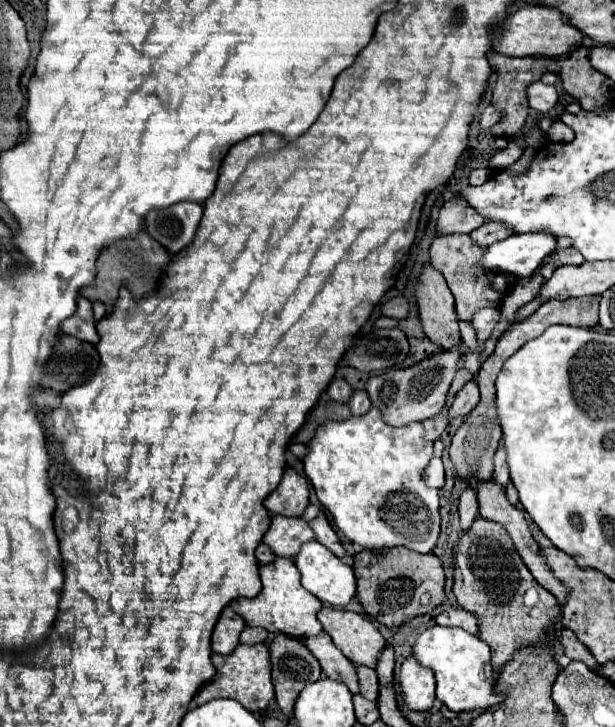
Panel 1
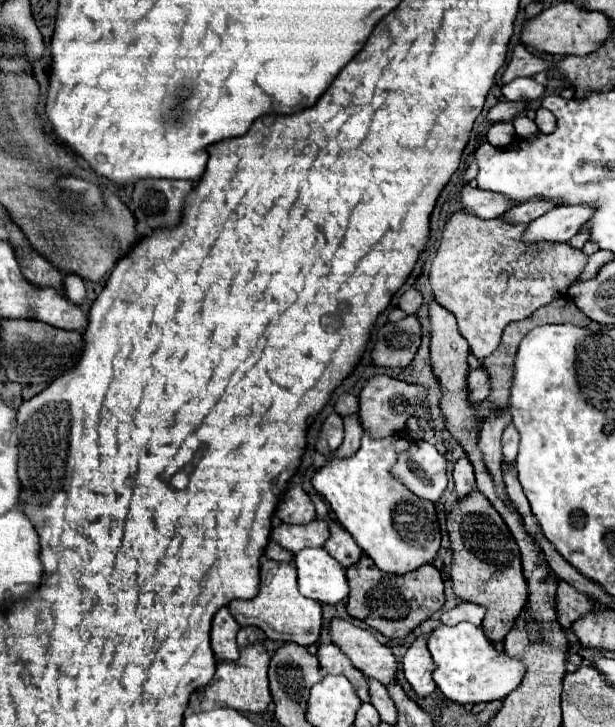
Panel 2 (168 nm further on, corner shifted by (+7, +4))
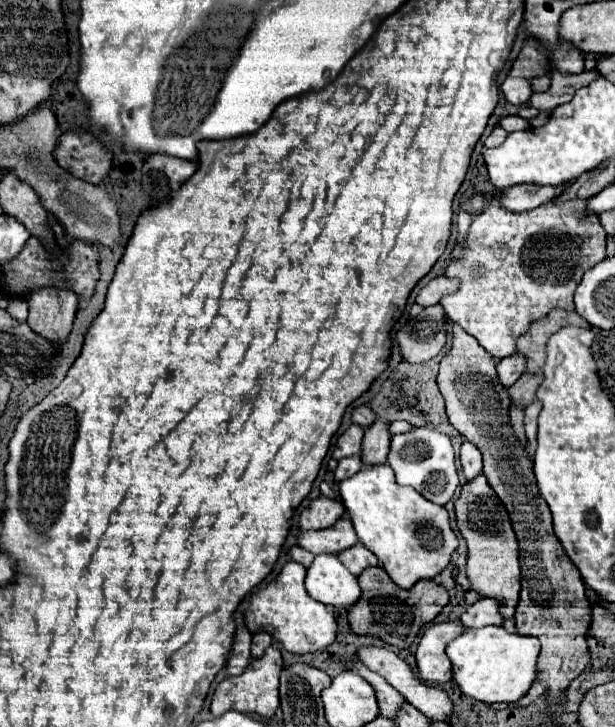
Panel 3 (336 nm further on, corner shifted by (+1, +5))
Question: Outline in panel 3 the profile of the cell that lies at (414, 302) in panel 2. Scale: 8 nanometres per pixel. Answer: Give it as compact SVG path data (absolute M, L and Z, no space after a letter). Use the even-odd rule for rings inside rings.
M446 275L436 277L436 279L432 279L432 281L418 293L416 303L420 303L422 307L436 305L436 303L440 303L442 297L458 291L458 285L460 285L458 279L450 279L450 277L446 277Z

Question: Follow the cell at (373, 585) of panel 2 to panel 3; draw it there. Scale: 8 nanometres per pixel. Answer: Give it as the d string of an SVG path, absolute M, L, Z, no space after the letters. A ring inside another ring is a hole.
M382 567L364 569L358 581L362 587L362 595L358 603L352 605L348 611L350 629L356 635L380 637L384 643L390 643L398 649L408 649L416 639L418 631L426 623L434 621L442 607L448 603L448 591L442 585L436 585L434 581L420 581L410 591L404 591L388 577Z

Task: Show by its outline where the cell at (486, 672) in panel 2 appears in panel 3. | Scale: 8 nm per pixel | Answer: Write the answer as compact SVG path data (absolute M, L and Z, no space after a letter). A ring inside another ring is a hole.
M504 627L468 629L456 637L446 649L454 665L454 681L468 697L482 703L516 703L536 681L536 663L540 641L536 637L506 631Z

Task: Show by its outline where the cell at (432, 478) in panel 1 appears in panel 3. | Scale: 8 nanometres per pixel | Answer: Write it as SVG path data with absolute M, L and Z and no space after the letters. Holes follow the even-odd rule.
M412 427L406 433L392 435L388 465L394 469L398 485L414 487L422 497L436 505L446 505L454 497L454 491L460 483L452 441L448 435L432 427Z

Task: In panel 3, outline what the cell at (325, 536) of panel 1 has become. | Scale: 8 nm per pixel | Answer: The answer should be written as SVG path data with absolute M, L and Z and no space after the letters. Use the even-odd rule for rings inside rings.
M358 543L358 545L354 545L354 547L350 547L350 549L346 549L346 551L342 551L340 555L338 555L338 559L346 565L346 569L352 573L352 575L360 575L366 567L376 567L378 565L378 557L370 551L370 549L366 549L362 543Z

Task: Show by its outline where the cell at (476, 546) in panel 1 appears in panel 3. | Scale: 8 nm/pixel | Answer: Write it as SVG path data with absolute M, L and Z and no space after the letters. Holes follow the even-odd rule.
M484 475L468 481L456 501L456 523L468 543L468 579L472 589L482 597L494 597L500 601L502 617L512 617L518 605L520 593L520 563L518 563L518 541L512 531L512 523L506 507L496 497Z

